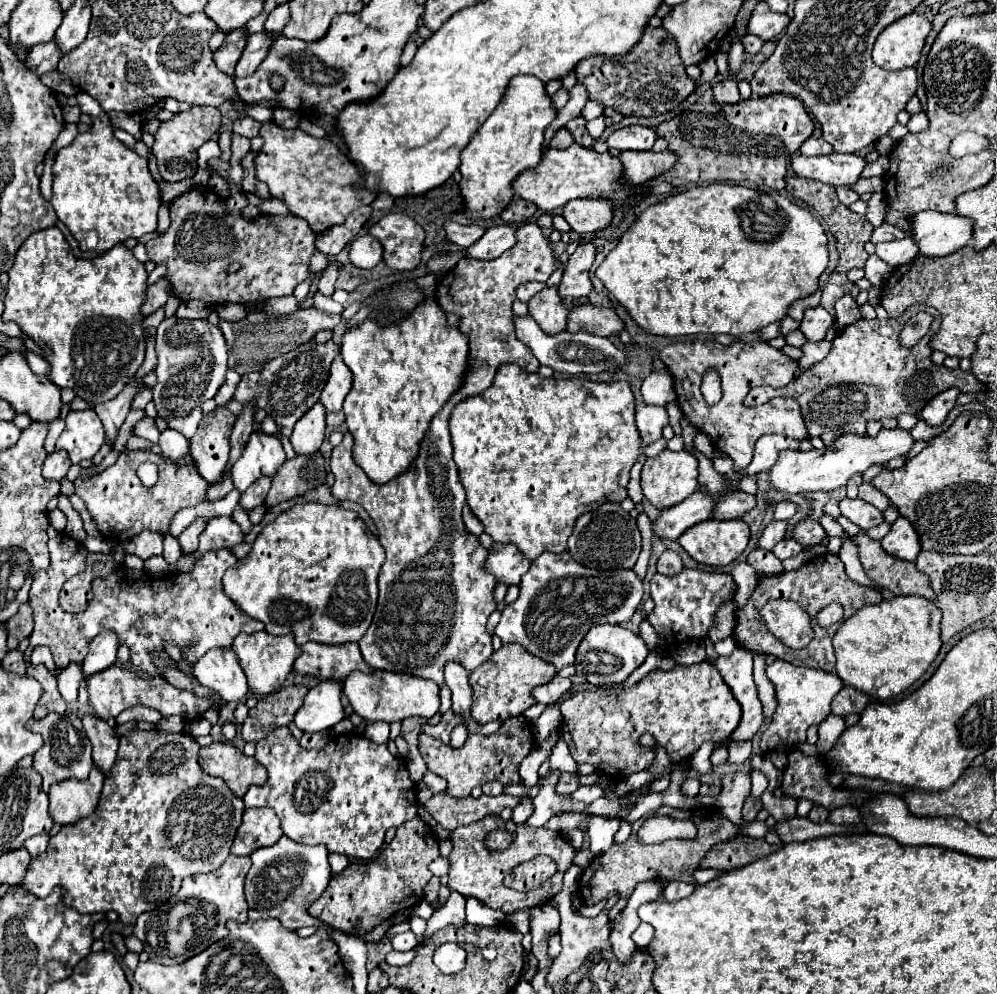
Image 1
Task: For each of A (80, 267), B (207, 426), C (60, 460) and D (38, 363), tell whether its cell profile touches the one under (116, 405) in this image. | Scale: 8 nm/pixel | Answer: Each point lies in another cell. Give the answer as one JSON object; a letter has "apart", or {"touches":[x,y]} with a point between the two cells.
{"A":{"touches":[117,394]},"B":"apart","C":"apart","D":"apart"}

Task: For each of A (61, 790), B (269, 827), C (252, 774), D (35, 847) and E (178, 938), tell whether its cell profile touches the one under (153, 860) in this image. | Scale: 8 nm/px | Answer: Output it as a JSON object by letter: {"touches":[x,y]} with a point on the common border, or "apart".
{"A":{"touches":[95,808]},"B":{"touches":[237,830]},"C":{"touches":[216,776]},"D":{"touches":[44,851]},"E":{"touches":[180,887]}}

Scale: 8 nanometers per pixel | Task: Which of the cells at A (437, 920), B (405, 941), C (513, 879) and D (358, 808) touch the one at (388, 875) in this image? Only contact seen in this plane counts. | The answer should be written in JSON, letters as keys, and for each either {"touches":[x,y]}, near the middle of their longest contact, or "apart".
{"A":"apart","B":"apart","C":"apart","D":{"touches":[406,821]}}

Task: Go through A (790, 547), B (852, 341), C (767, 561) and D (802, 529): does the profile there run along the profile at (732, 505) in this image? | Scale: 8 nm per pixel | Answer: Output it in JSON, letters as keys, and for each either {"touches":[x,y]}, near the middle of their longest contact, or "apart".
{"A":"apart","B":"apart","C":"apart","D":"apart"}

